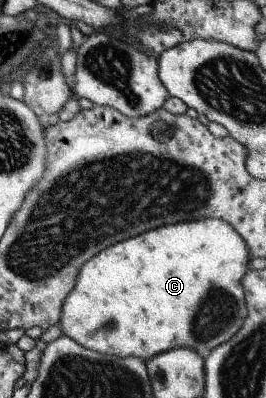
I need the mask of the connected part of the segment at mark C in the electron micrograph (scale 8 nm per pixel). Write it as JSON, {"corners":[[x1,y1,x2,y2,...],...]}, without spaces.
{"corners":[[198,219,198,221,186,221,186,223,176,223,176,225,164,225,152,231,146,231,142,235,130,237,122,243,116,243,98,255,94,255,90,261,86,261,76,277,76,282,68,296,62,301,60,307,60,317,58,317,58,327,61,329,62,336,66,336,80,346,104,355,116,355,120,359,124,357,136,357,144,363,152,357,169,351,173,348,186,348,196,351,199,355,206,355,206,351,215,349,218,345,225,343,234,336,240,329,244,317,246,317,246,307,244,307,244,295,240,287,240,281,244,273,248,270,248,247,244,245,242,237,222,219]]}

